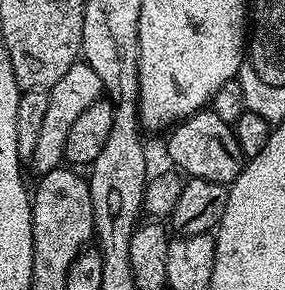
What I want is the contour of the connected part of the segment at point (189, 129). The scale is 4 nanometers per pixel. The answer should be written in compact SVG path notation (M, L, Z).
M212 111L192 113L185 120L176 122L169 135L169 157L178 165L176 168L189 177L207 179L228 187L241 173L247 160L241 151L234 126L219 119L219 115Z

